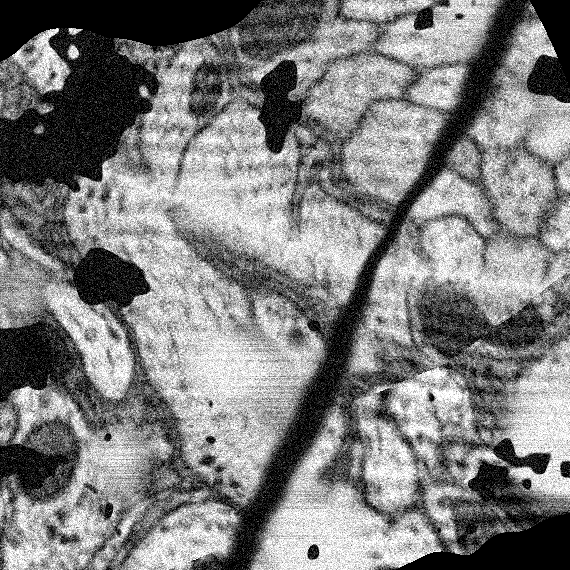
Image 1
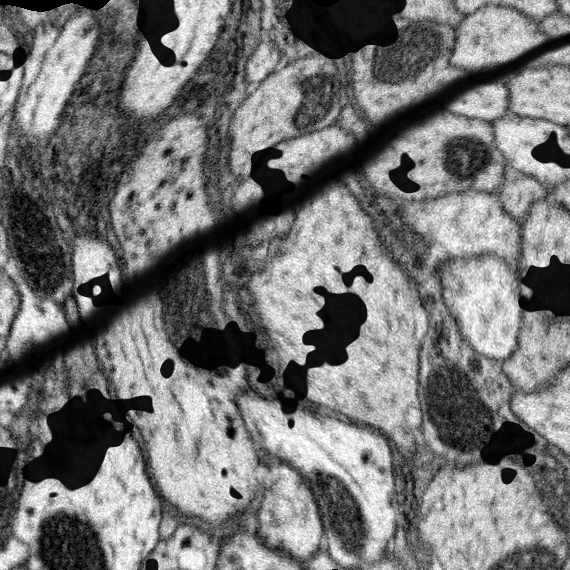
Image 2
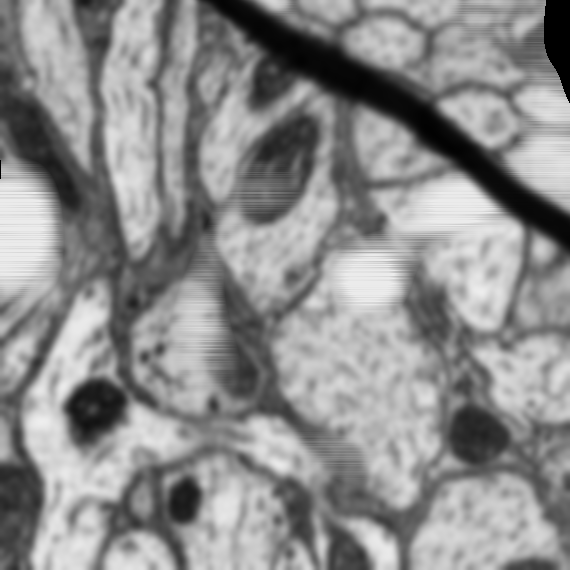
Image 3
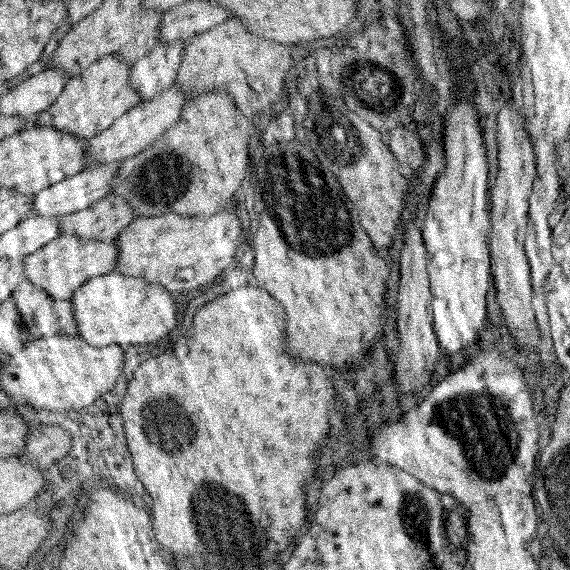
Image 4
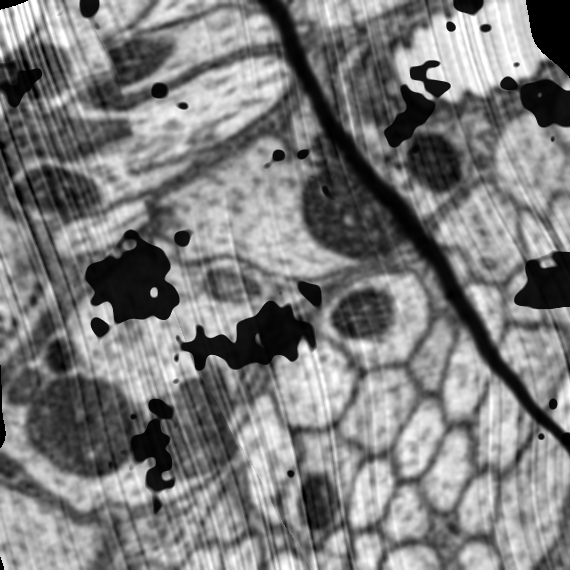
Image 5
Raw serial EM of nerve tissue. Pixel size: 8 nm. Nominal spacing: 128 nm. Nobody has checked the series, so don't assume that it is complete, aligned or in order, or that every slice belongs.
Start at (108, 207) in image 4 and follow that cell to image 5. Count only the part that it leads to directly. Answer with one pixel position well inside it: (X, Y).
(428, 362)

